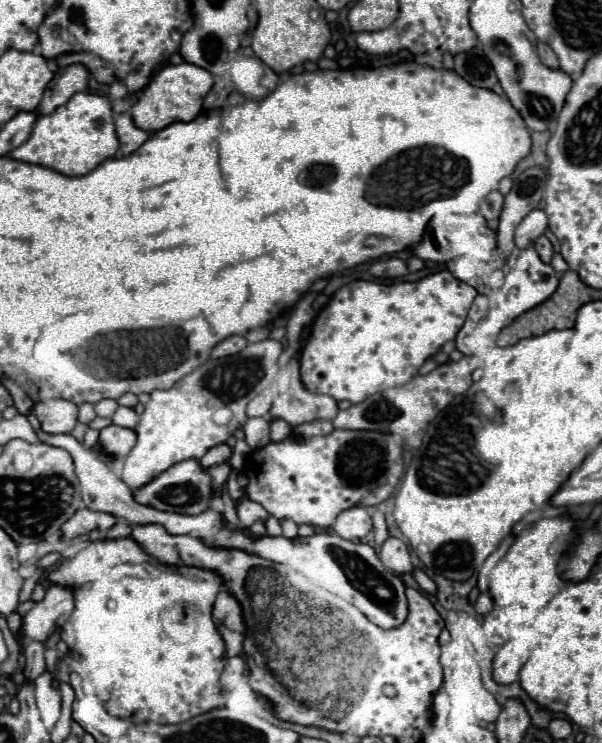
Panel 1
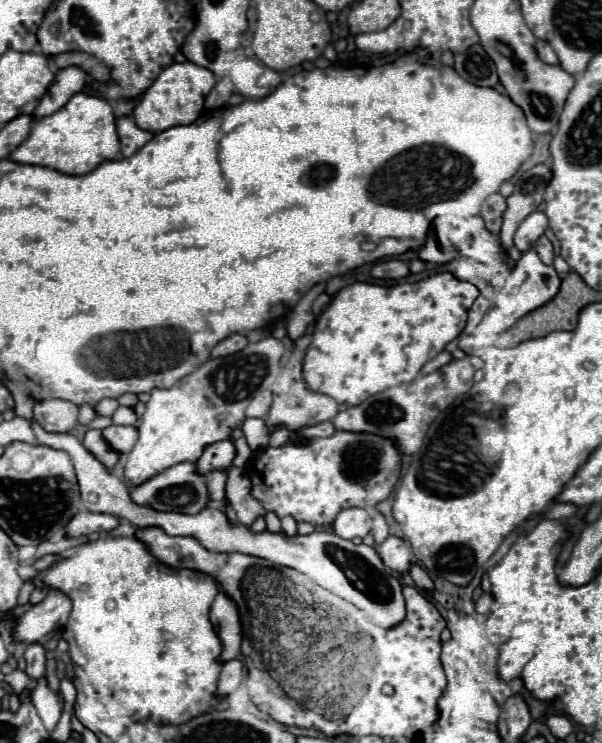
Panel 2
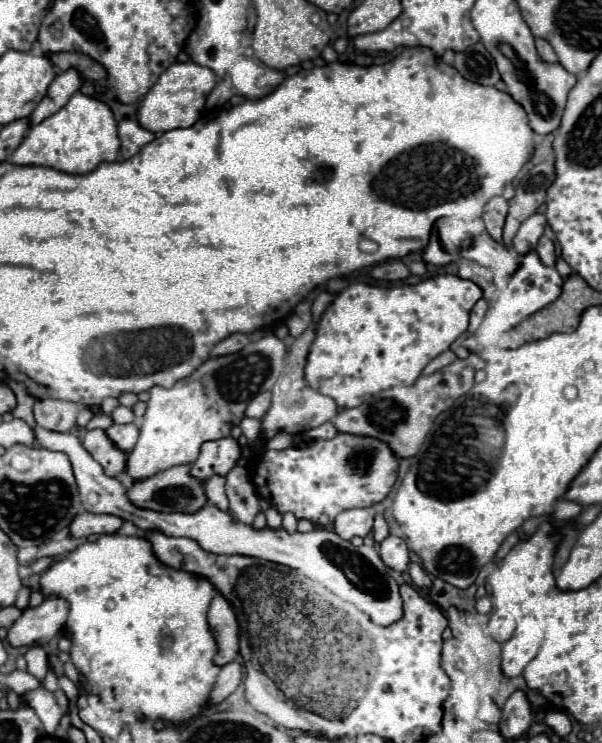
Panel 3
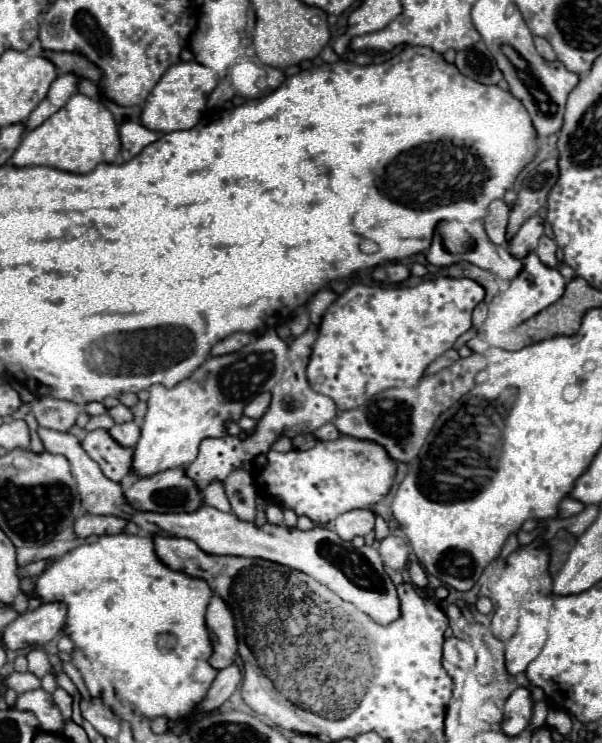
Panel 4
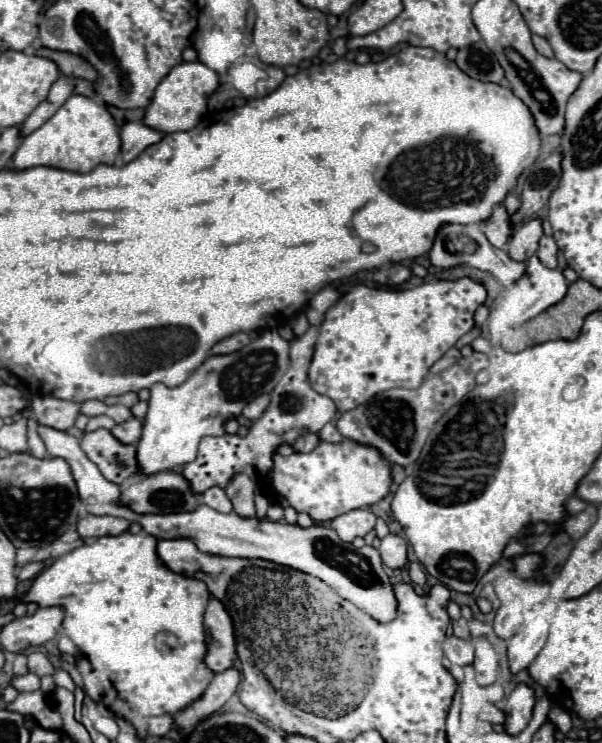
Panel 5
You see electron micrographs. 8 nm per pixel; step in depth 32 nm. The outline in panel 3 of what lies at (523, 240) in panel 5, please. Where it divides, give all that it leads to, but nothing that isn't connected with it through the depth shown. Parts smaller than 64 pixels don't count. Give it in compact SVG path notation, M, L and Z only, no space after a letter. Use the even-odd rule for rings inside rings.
M532 214L526 222L522 222L520 230L516 232L512 240L512 250L520 256L532 252L544 232L544 226L546 226L546 218L542 214Z

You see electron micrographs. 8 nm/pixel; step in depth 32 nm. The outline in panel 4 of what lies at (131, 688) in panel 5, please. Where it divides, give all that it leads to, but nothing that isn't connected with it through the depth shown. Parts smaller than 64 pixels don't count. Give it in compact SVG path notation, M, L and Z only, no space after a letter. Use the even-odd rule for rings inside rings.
M148 534L100 536L92 544L74 548L54 560L38 576L30 596L38 598L42 604L66 604L68 616L62 632L88 656L96 678L104 686L98 698L83 699L83 707L87 709L87 712L82 710L84 718L88 718L87 714L99 715L99 720L130 721L132 713L136 712L144 718L166 716L170 720L178 720L196 708L218 674L218 670L208 664L212 644L204 624L206 606L214 594L204 580L190 578L184 572L172 572L164 566L158 560L152 536Z

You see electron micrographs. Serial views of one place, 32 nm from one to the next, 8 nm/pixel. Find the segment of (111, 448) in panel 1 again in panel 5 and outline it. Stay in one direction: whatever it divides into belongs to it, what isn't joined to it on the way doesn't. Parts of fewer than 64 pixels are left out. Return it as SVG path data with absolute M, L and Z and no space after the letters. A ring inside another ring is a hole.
M130 418L122 424L116 424L112 428L112 434L124 444L136 444L142 436L142 426L144 426L144 422L140 418Z

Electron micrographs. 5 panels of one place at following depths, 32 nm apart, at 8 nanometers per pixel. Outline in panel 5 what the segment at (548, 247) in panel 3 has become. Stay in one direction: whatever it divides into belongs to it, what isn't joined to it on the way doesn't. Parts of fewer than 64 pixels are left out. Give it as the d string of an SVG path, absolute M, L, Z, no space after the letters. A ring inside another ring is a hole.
M542 236L540 238L540 248L538 248L536 256L540 258L540 262L546 268L558 268L558 246L556 246L552 236Z

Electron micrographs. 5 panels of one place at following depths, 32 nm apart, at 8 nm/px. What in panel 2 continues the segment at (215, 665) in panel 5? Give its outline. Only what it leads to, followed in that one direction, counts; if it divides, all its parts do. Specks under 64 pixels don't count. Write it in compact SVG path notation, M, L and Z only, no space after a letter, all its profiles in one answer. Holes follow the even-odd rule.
M218 592L218 596L212 602L210 608L210 622L216 628L216 634L222 642L222 654L218 656L218 662L228 662L240 656L240 620L236 606L232 600L224 596L224 592Z

